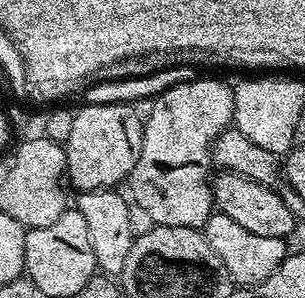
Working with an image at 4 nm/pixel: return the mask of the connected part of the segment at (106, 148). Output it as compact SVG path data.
M127 102L87 104L82 106L81 111L77 110L73 117L73 124L70 130L70 137L67 143L63 144L66 153L66 179L69 184L76 186L77 192L82 191L106 191L119 188L120 182L131 176L134 165L140 156L142 149L142 137L144 136L144 124L141 116L136 116L137 109Z

